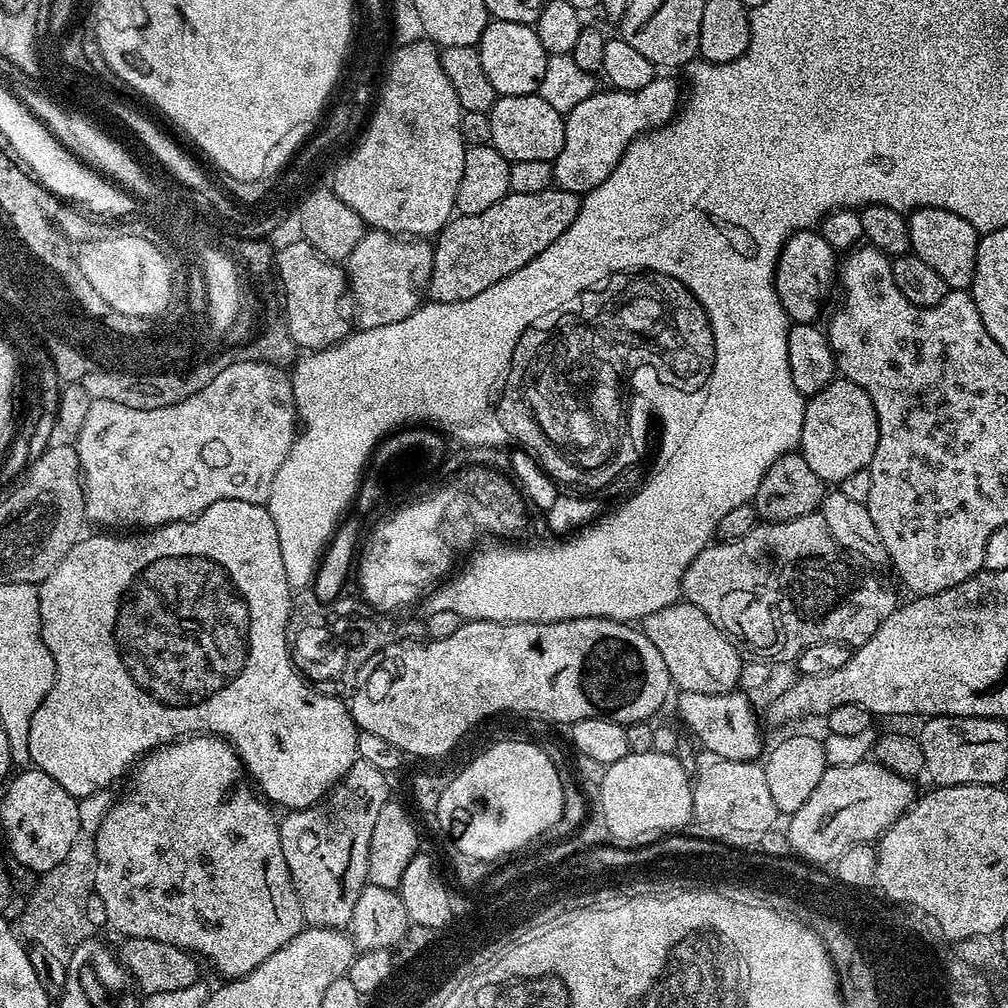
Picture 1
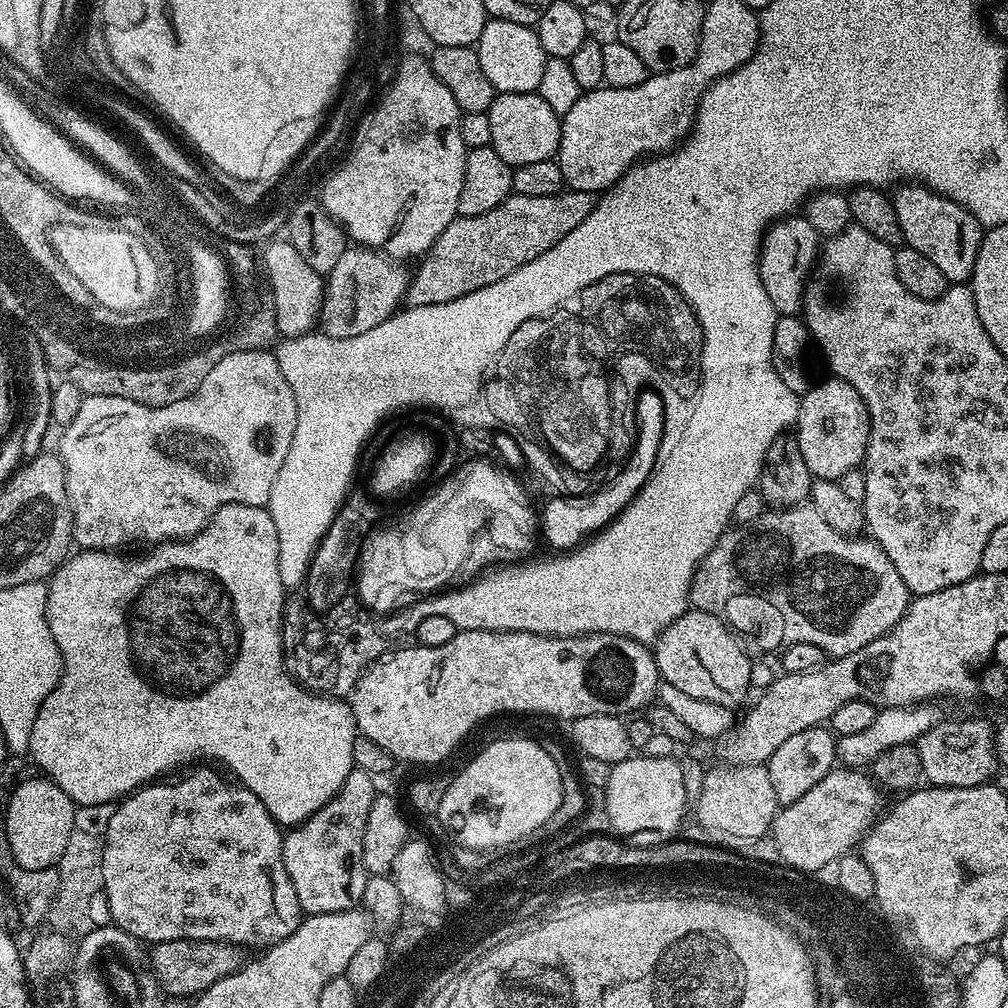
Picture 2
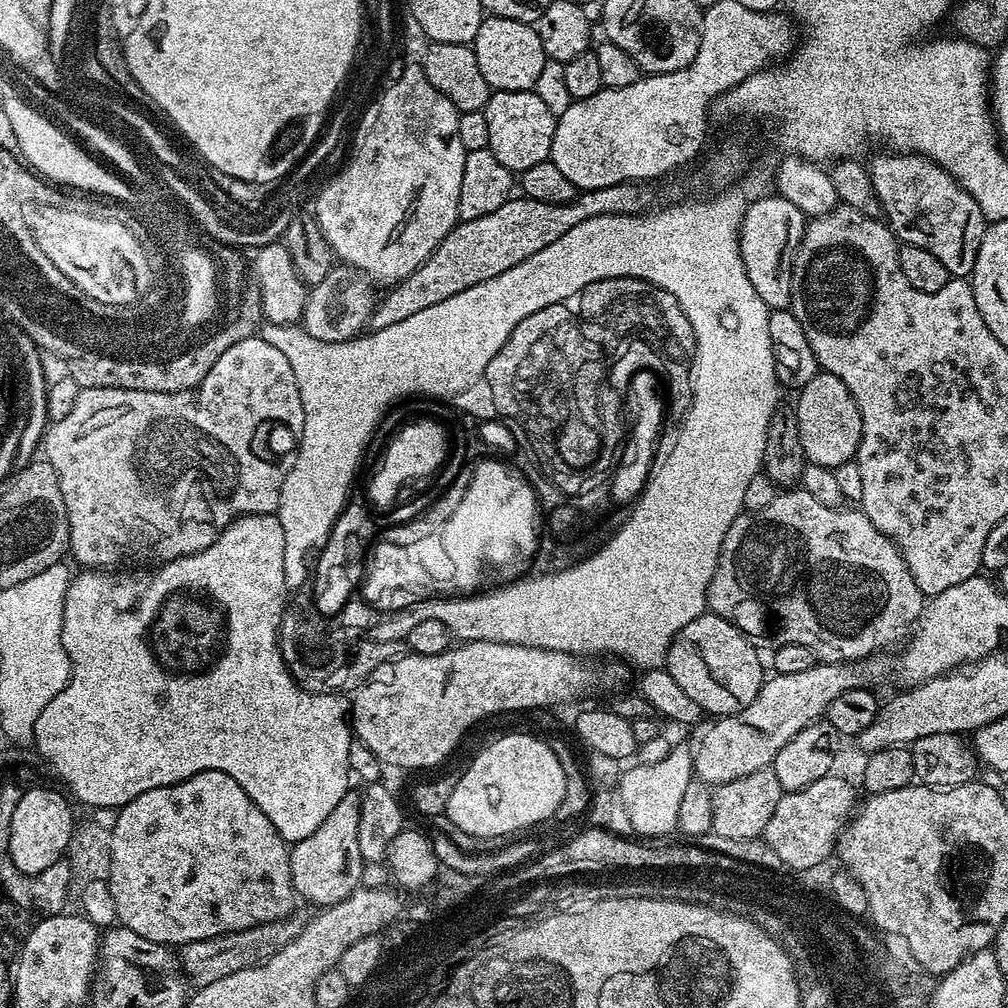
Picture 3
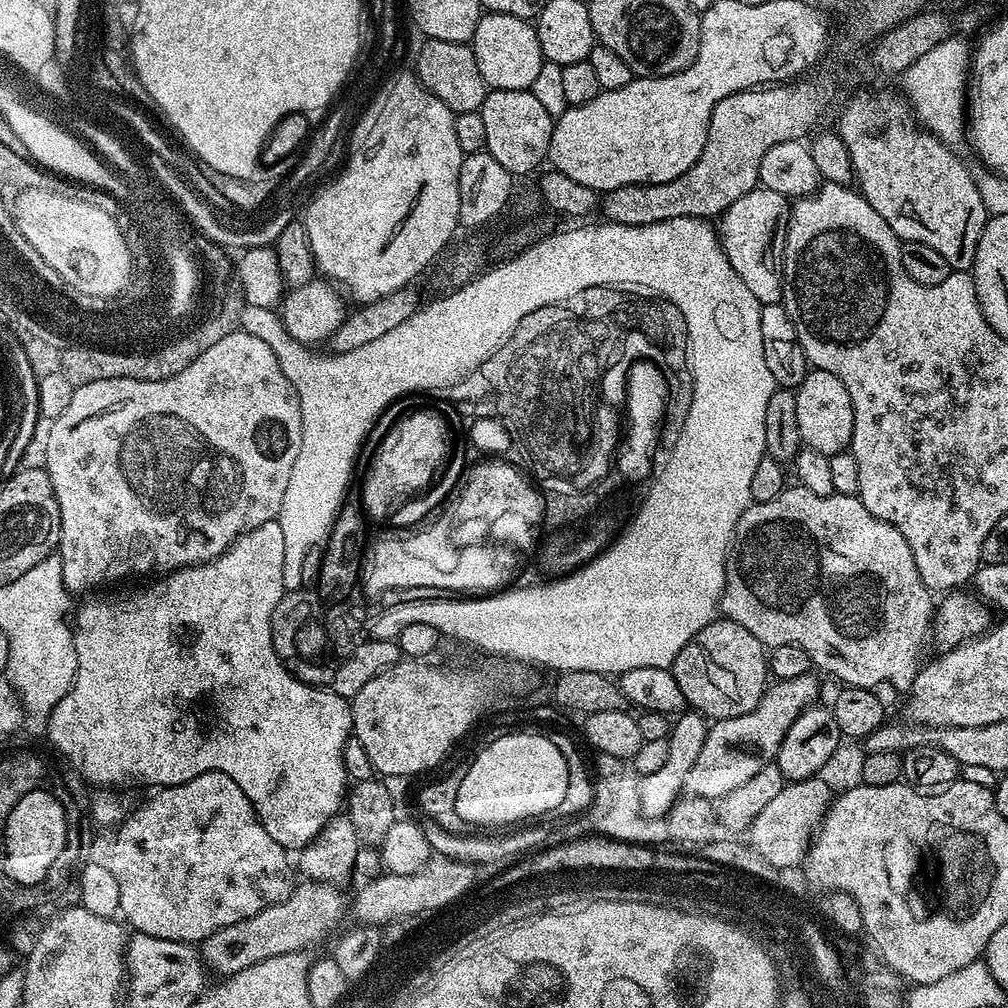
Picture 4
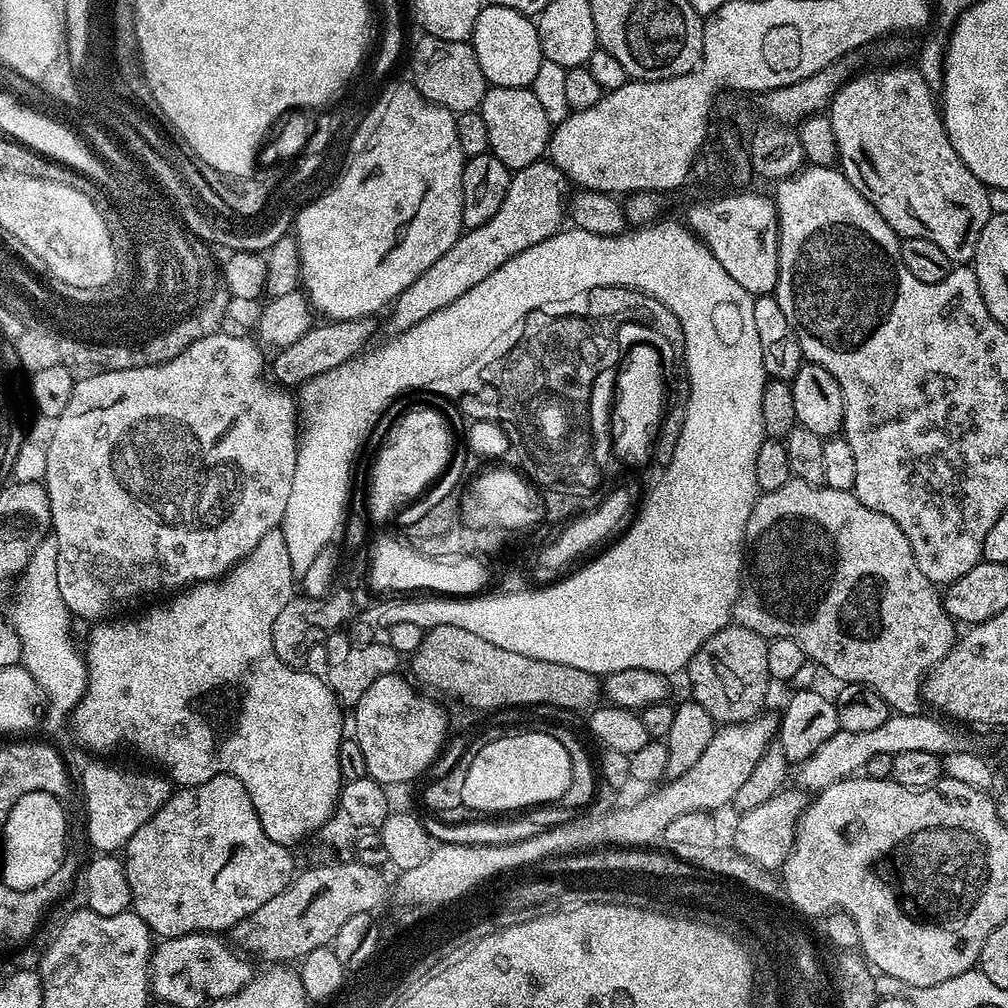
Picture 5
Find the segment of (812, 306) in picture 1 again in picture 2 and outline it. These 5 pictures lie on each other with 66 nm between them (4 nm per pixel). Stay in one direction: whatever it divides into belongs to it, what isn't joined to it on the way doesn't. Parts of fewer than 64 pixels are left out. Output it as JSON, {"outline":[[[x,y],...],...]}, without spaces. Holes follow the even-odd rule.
{"outline":[[[793,214],[777,220],[764,233],[760,245],[760,277],[774,310],[780,316],[795,316],[801,311],[806,272],[800,268],[815,268],[821,247],[820,233],[814,230],[804,214]]]}

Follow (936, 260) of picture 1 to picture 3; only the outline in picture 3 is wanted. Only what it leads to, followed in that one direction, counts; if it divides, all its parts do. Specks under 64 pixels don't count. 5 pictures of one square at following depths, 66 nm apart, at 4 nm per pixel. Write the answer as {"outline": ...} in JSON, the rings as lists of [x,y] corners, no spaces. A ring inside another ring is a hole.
{"outline":[[[914,152],[884,155],[888,156],[874,157],[867,169],[878,194],[883,219],[897,241],[930,250],[930,254],[946,266],[949,277],[971,277],[986,227],[978,202],[974,202],[968,191],[928,156],[918,156]]]}

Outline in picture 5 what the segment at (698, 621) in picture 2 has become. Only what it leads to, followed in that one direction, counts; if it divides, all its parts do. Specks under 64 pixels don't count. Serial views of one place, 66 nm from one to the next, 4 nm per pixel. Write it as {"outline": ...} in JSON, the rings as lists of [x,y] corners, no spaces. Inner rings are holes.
{"outline":[[[733,623],[731,626],[718,630],[718,634],[714,634],[710,639],[694,654],[694,658],[690,658],[686,669],[686,677],[688,676],[688,684],[692,687],[690,692],[691,699],[698,702],[698,706],[702,706],[702,710],[706,710],[706,714],[710,714],[710,718],[715,720],[717,725],[725,724],[745,724],[748,720],[754,720],[757,716],[765,711],[764,699],[768,696],[768,684],[770,685],[770,677],[768,675],[768,667],[766,666],[766,650],[768,649],[768,641],[763,636],[754,634],[754,630],[746,630],[741,624]]]}

